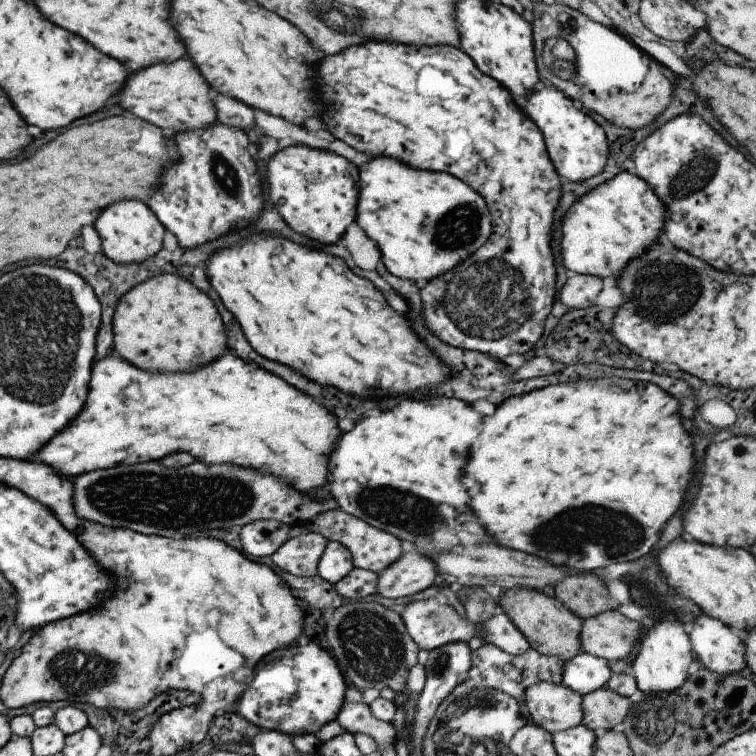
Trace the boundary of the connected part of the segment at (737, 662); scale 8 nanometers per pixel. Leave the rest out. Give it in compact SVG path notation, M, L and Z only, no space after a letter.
M697 614L686 631L693 652L707 670L738 674L747 666L741 635L719 620Z

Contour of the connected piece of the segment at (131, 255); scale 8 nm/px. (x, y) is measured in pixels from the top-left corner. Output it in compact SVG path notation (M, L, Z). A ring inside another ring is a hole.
M121 200L113 206L107 206L99 212L97 220L93 222L93 228L99 235L101 252L105 258L109 258L115 264L137 264L145 258L155 256L161 250L161 240L164 228L148 206L137 200Z

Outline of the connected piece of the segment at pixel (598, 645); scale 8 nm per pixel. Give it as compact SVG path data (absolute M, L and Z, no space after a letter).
M617 609L582 619L580 646L583 653L617 662L641 642L639 622L621 615Z

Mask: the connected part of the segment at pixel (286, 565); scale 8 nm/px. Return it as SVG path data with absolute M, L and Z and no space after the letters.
M306 533L285 540L273 554L271 562L297 577L315 576L317 562L323 554L327 540L317 533Z

